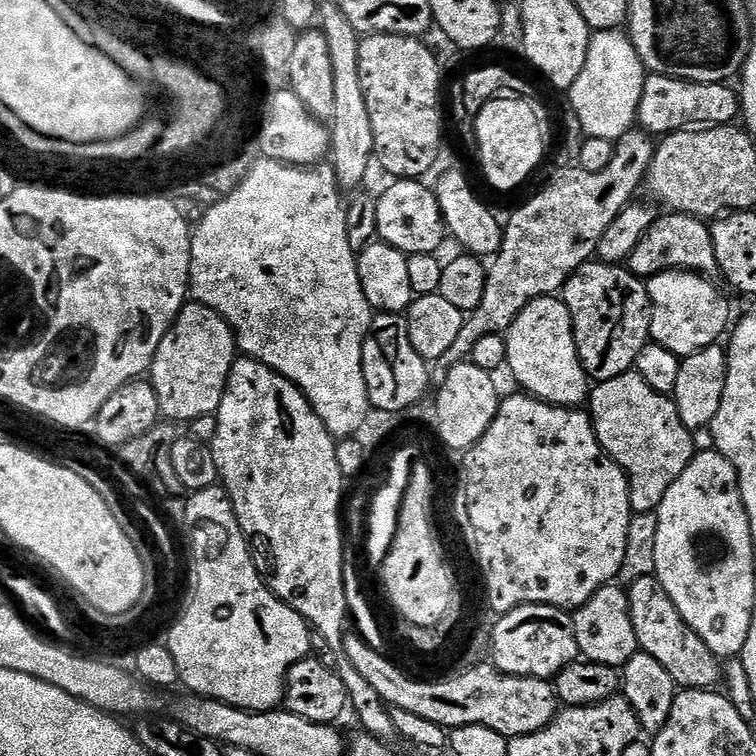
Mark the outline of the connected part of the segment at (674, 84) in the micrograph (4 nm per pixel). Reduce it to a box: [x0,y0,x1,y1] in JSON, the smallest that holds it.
[636,75,742,138]

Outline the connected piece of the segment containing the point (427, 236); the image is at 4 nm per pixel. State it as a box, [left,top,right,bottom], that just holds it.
[376,179,446,256]

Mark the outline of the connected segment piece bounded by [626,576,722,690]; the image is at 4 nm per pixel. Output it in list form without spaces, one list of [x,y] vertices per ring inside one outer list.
[[[656,576],[638,578],[633,584],[627,585],[628,601],[630,602],[630,622],[634,622],[634,634],[640,643],[640,651],[650,654],[665,668],[666,674],[674,678],[674,682],[684,690],[703,688],[712,690],[722,680],[722,660],[715,656],[698,638],[698,634],[678,614],[678,606],[670,602],[666,594],[666,586]]]

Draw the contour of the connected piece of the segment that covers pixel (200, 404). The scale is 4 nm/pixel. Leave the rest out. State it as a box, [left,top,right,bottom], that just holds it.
[150,303,238,422]

